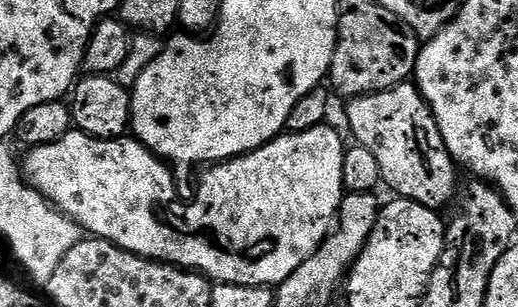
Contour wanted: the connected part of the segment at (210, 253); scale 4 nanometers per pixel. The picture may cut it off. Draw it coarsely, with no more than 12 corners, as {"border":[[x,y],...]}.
{"border":[[331,125],[205,168],[182,203],[133,137],[71,129],[24,175],[95,239],[277,288],[344,198]]}

